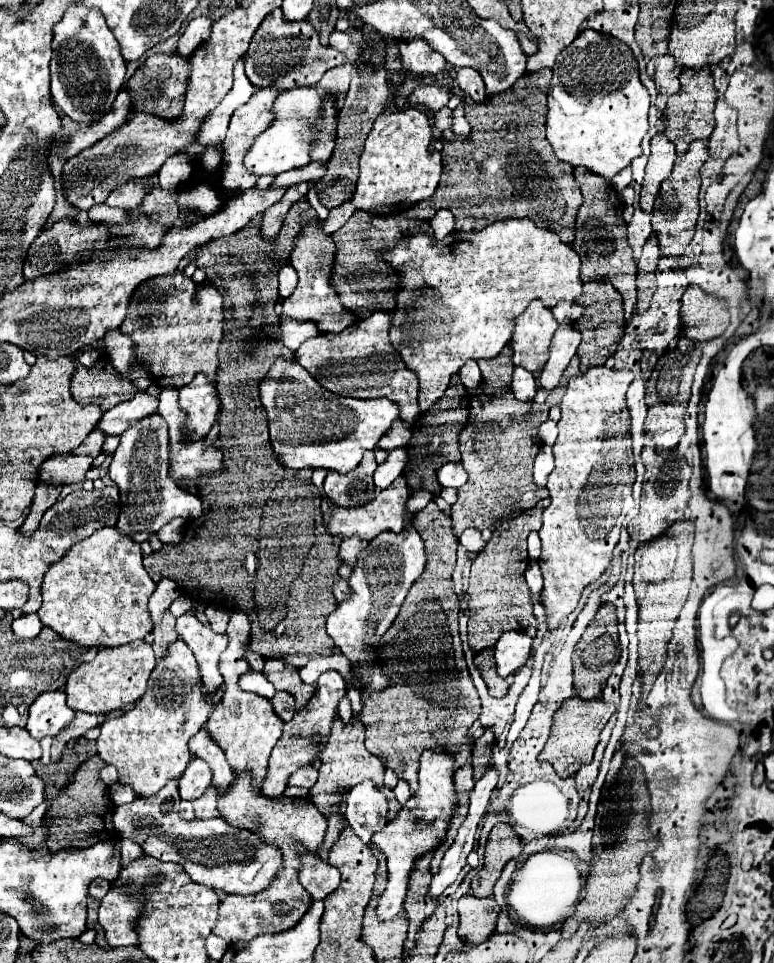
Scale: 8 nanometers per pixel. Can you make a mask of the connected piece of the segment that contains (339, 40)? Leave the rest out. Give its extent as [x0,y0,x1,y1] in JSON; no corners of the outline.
[330,31,352,51]

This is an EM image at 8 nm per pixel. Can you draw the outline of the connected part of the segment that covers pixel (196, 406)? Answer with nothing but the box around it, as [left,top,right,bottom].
[180,375,220,439]

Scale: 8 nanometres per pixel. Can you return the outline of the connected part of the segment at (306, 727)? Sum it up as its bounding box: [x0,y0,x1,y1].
[262,671,346,799]

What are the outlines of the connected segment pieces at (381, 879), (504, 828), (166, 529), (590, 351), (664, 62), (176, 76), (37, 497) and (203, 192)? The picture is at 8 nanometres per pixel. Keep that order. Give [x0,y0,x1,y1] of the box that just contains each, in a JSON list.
[[370,845,388,899],[472,823,522,897],[156,518,186,543],[578,337,614,371],[648,55,682,111],[126,53,188,121],[20,481,62,535],[178,185,222,217]]

